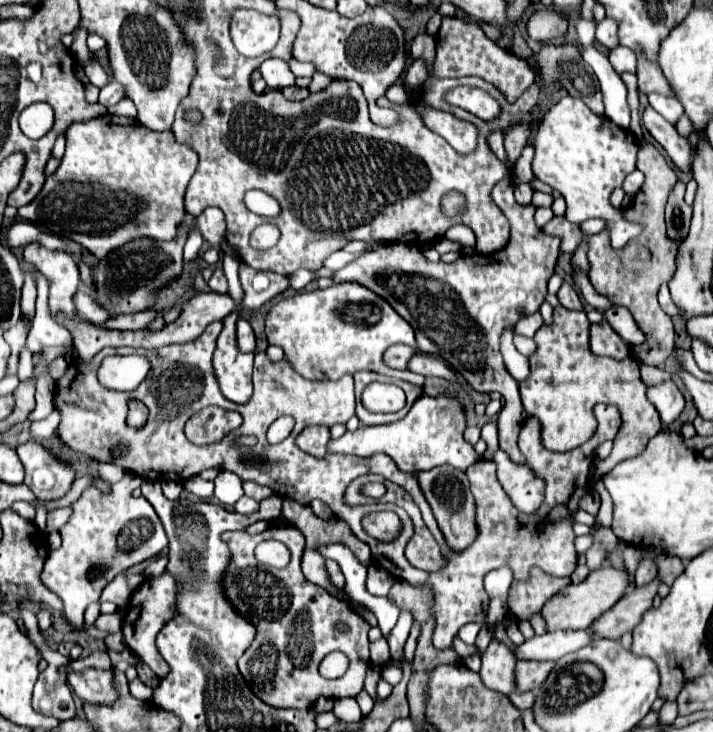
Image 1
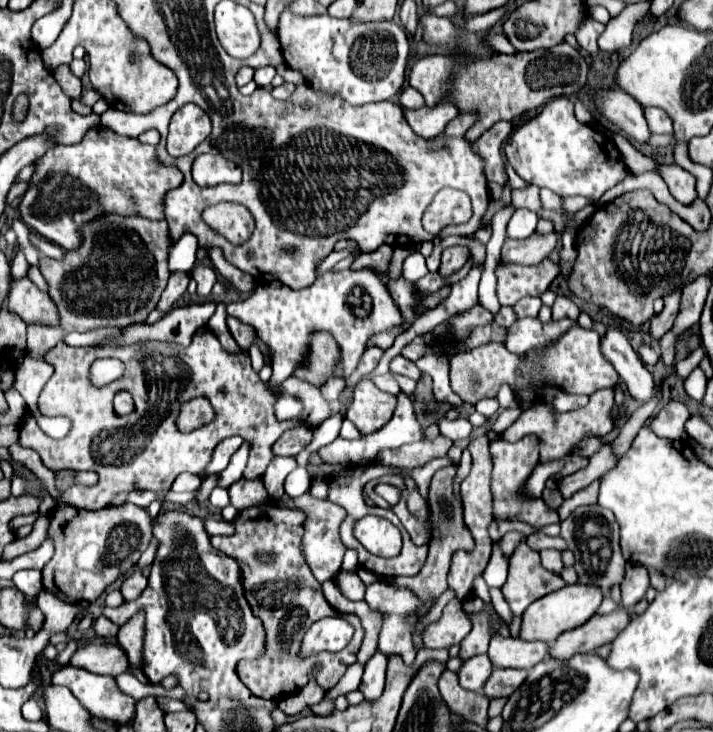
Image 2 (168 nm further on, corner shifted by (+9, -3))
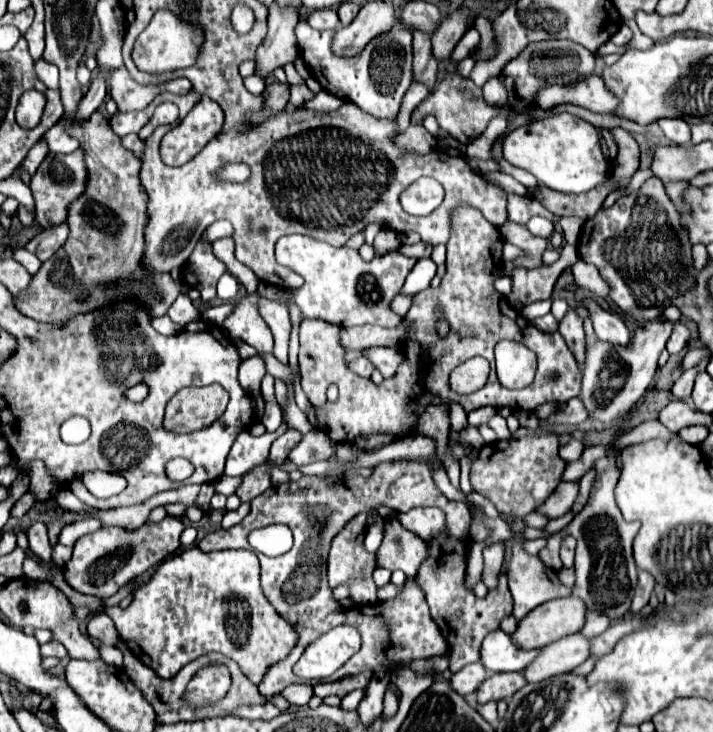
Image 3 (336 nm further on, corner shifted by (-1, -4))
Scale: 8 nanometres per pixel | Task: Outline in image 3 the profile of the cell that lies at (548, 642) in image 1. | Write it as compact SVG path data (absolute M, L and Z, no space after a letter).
M492 631L482 641L480 647L480 661L486 671L492 673L504 673L504 671L522 671L534 657L536 649L524 651L514 647L510 635L504 631Z

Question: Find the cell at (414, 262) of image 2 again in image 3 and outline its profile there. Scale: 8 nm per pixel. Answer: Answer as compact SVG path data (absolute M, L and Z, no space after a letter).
M418 259L414 269L410 271L404 287L400 289L400 295L416 295L420 291L424 291L430 281L436 275L436 263L432 259Z

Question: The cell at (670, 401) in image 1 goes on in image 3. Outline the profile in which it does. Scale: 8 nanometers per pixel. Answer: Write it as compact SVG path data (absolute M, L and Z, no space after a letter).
M586 297L580 303L582 303L582 307L588 309L592 325L594 325L594 333L598 339L604 339L610 343L620 343L620 345L626 345L630 341L632 333L628 331L628 327L624 325L624 321L618 315L602 309L592 297Z

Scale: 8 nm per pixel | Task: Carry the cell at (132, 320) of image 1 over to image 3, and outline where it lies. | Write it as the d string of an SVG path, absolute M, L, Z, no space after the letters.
M180 295L180 297L174 301L174 305L168 309L168 315L170 315L170 319L172 319L174 323L178 323L180 327L184 327L184 325L190 323L190 321L200 319L198 309L192 305L192 301L190 301L188 295Z

